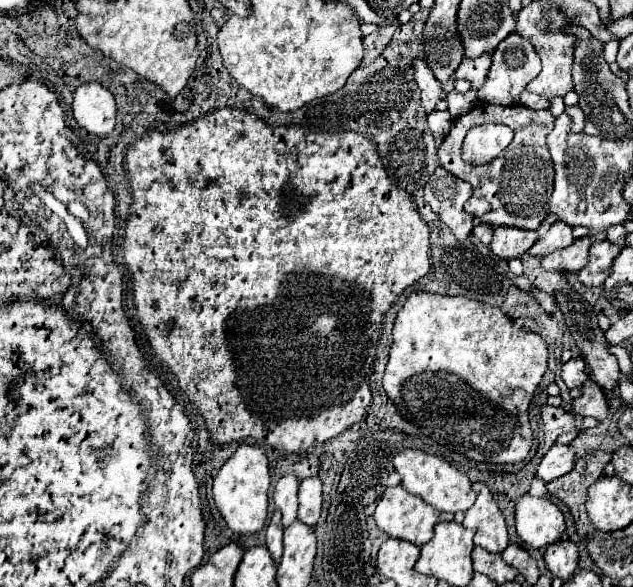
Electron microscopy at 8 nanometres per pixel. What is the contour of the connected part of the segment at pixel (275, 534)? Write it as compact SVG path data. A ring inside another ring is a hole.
M274 512L266 528L266 548L270 550L270 556L274 562L280 562L280 556L282 556L282 532L284 530L280 524L280 512Z

